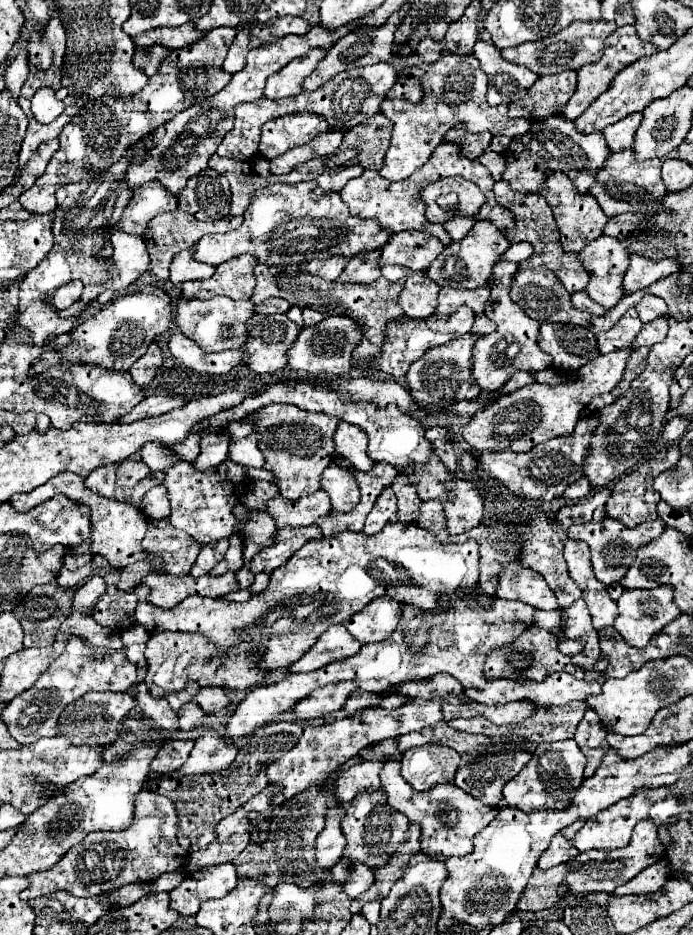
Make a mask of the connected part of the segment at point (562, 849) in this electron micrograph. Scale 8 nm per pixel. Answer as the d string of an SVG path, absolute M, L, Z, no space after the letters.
M557 833L557 835L551 839L551 845L543 851L543 855L541 855L537 867L541 867L541 869L551 869L551 867L555 867L555 865L559 865L559 863L569 861L569 859L575 857L577 853L579 853L579 851L577 851L561 833Z

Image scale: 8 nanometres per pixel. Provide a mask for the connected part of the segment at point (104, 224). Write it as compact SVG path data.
M145 139L129 147L125 151L123 159L117 161L113 167L101 171L101 175L93 175L91 179L83 179L81 183L69 183L61 187L55 193L57 209L53 211L53 235L55 245L33 271L29 271L23 281L19 283L19 309L17 319L11 323L11 327L5 329L5 335L9 335L13 329L25 329L29 331L29 341L33 345L43 345L45 341L69 333L77 319L61 319L47 303L45 297L53 295L57 287L79 279L83 281L83 301L95 301L97 295L105 289L123 291L127 285L131 285L137 277L141 277L149 269L149 253L145 251L145 243L139 237L117 233L113 237L113 257L109 259L97 259L97 253L105 245L105 229L115 227L123 209L127 207L131 199L131 191L125 187L125 167L129 159L139 159L145 153Z

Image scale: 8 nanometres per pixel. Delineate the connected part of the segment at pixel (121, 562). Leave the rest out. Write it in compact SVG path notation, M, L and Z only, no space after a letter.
M71 471L59 473L57 477L49 479L49 483L29 491L27 495L13 495L11 503L19 511L29 511L31 507L35 507L35 505L59 495L59 493L69 495L69 499L73 499L77 503L89 505L91 523L93 523L93 531L91 531L91 541L93 541L91 543L91 553L93 555L103 555L117 569L123 569L129 563L137 563L137 561L147 559L147 555L145 555L145 551L141 547L141 539L145 535L145 529L147 529L145 513L139 507L131 505L131 503L123 503L123 501L117 501L117 499L109 499L105 495L97 495L95 491L85 487L85 479L81 475L77 475L77 473L71 473Z

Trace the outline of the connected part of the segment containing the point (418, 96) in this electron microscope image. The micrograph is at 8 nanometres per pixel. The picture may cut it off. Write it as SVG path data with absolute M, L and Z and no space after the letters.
M409 75L401 81L395 83L395 87L391 87L389 97L397 97L397 99L405 99L411 103L419 103L423 99L423 85L421 79L415 75Z

